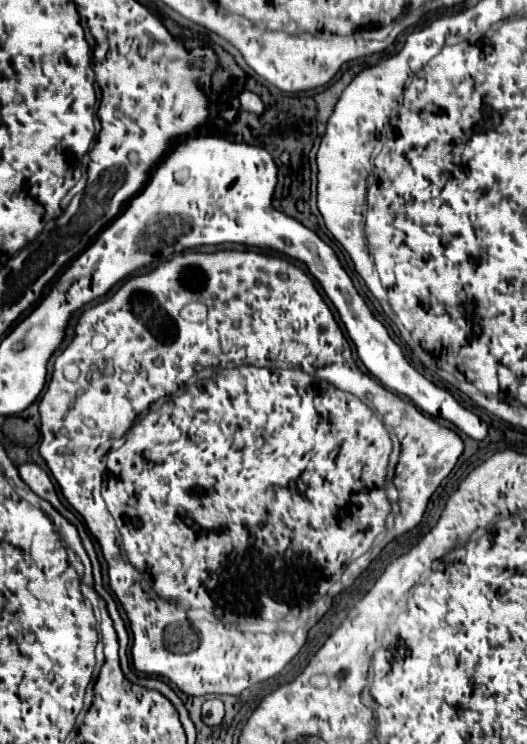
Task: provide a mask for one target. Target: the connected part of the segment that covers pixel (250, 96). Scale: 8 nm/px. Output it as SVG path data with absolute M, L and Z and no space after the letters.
M244 90L239 95L239 101L242 110L246 110L257 115L261 115L265 110L265 106L261 98L252 91Z

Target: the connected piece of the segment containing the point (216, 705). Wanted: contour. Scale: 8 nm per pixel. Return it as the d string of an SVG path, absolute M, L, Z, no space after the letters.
M216 697L208 699L204 703L204 707L202 707L202 719L204 719L204 723L206 725L220 725L222 717L224 717L224 703L220 699L216 699Z

